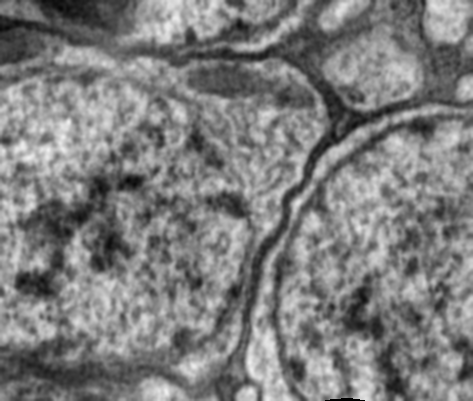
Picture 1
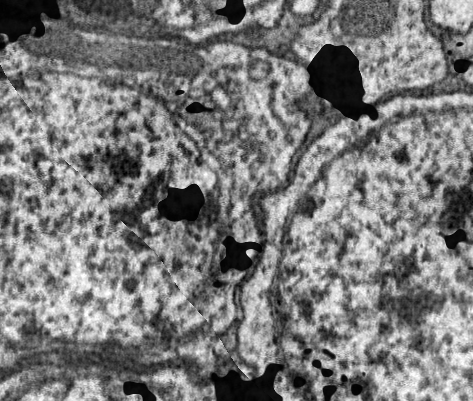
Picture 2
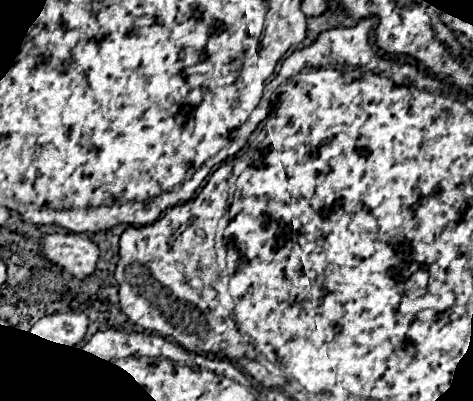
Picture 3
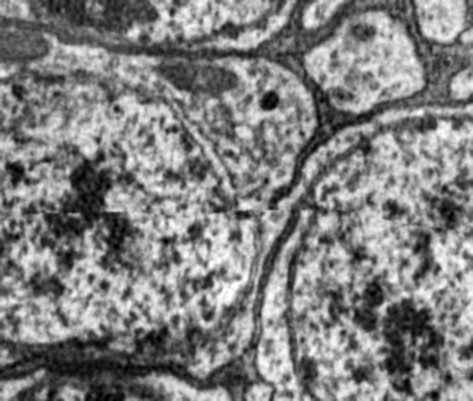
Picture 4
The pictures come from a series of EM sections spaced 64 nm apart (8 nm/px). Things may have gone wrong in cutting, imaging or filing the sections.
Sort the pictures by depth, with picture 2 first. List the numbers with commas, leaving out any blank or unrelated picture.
2, 4, 1, 3

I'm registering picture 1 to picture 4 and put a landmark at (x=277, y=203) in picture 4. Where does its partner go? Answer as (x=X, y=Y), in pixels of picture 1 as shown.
(x=288, y=204)

